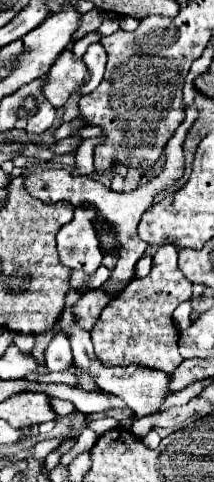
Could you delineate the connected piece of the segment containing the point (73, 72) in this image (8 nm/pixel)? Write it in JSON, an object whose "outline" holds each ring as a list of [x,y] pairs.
{"outline":[[[65,51],[57,57],[55,65],[49,69],[49,81],[43,87],[45,97],[51,101],[51,105],[63,107],[65,101],[73,91],[79,91],[79,87],[85,83],[87,67],[83,61],[75,61],[71,51]]]}

